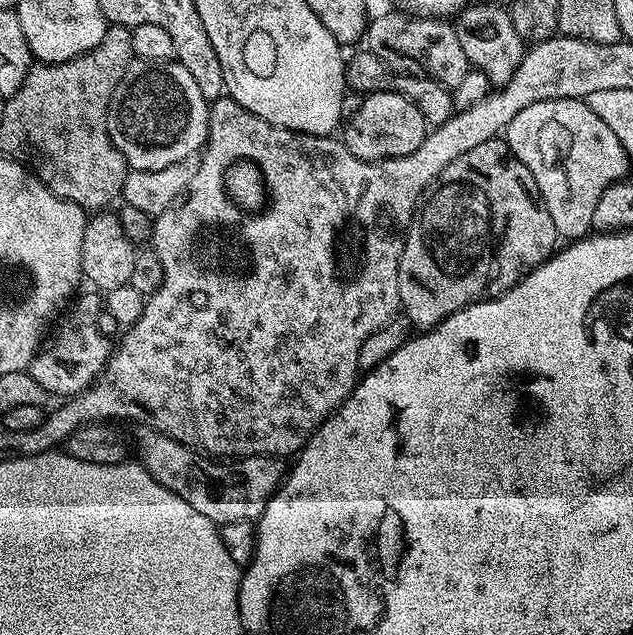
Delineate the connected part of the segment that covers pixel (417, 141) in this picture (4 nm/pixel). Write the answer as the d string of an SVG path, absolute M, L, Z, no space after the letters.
M397 93L367 94L362 107L347 118L342 129L344 146L363 161L385 161L391 157L410 155L410 151L418 151L418 147L422 147L425 135L426 122L422 111L418 111L410 99Z

